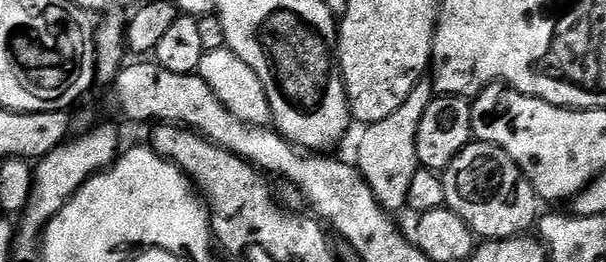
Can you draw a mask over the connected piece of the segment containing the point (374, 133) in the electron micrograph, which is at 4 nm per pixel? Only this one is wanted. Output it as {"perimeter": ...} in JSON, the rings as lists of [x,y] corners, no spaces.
{"perimeter":[[[421,81],[405,97],[405,101],[389,117],[376,123],[368,123],[362,128],[363,136],[359,139],[359,172],[367,178],[371,192],[379,198],[379,203],[389,213],[394,207],[407,207],[407,194],[411,191],[411,182],[415,172],[420,170],[417,157],[417,131],[421,129],[421,117],[429,109],[433,98],[433,87],[430,82]]]}

